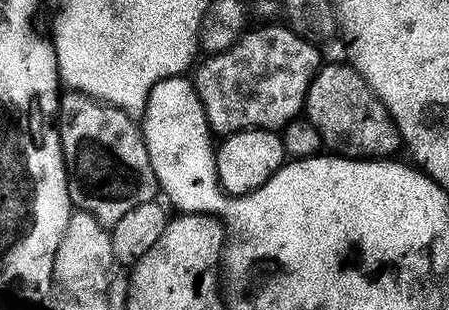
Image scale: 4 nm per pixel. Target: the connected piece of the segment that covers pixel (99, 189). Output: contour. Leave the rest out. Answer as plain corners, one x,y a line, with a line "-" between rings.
67,90
59,97
59,141
63,147
63,161
67,167
67,185
69,198
78,211
88,212
104,226
112,226
121,222
129,210
136,206
145,206
156,199
159,183
153,174
153,162
149,162
149,150
143,141
143,129
136,117
112,104
104,104
84,96
82,92

